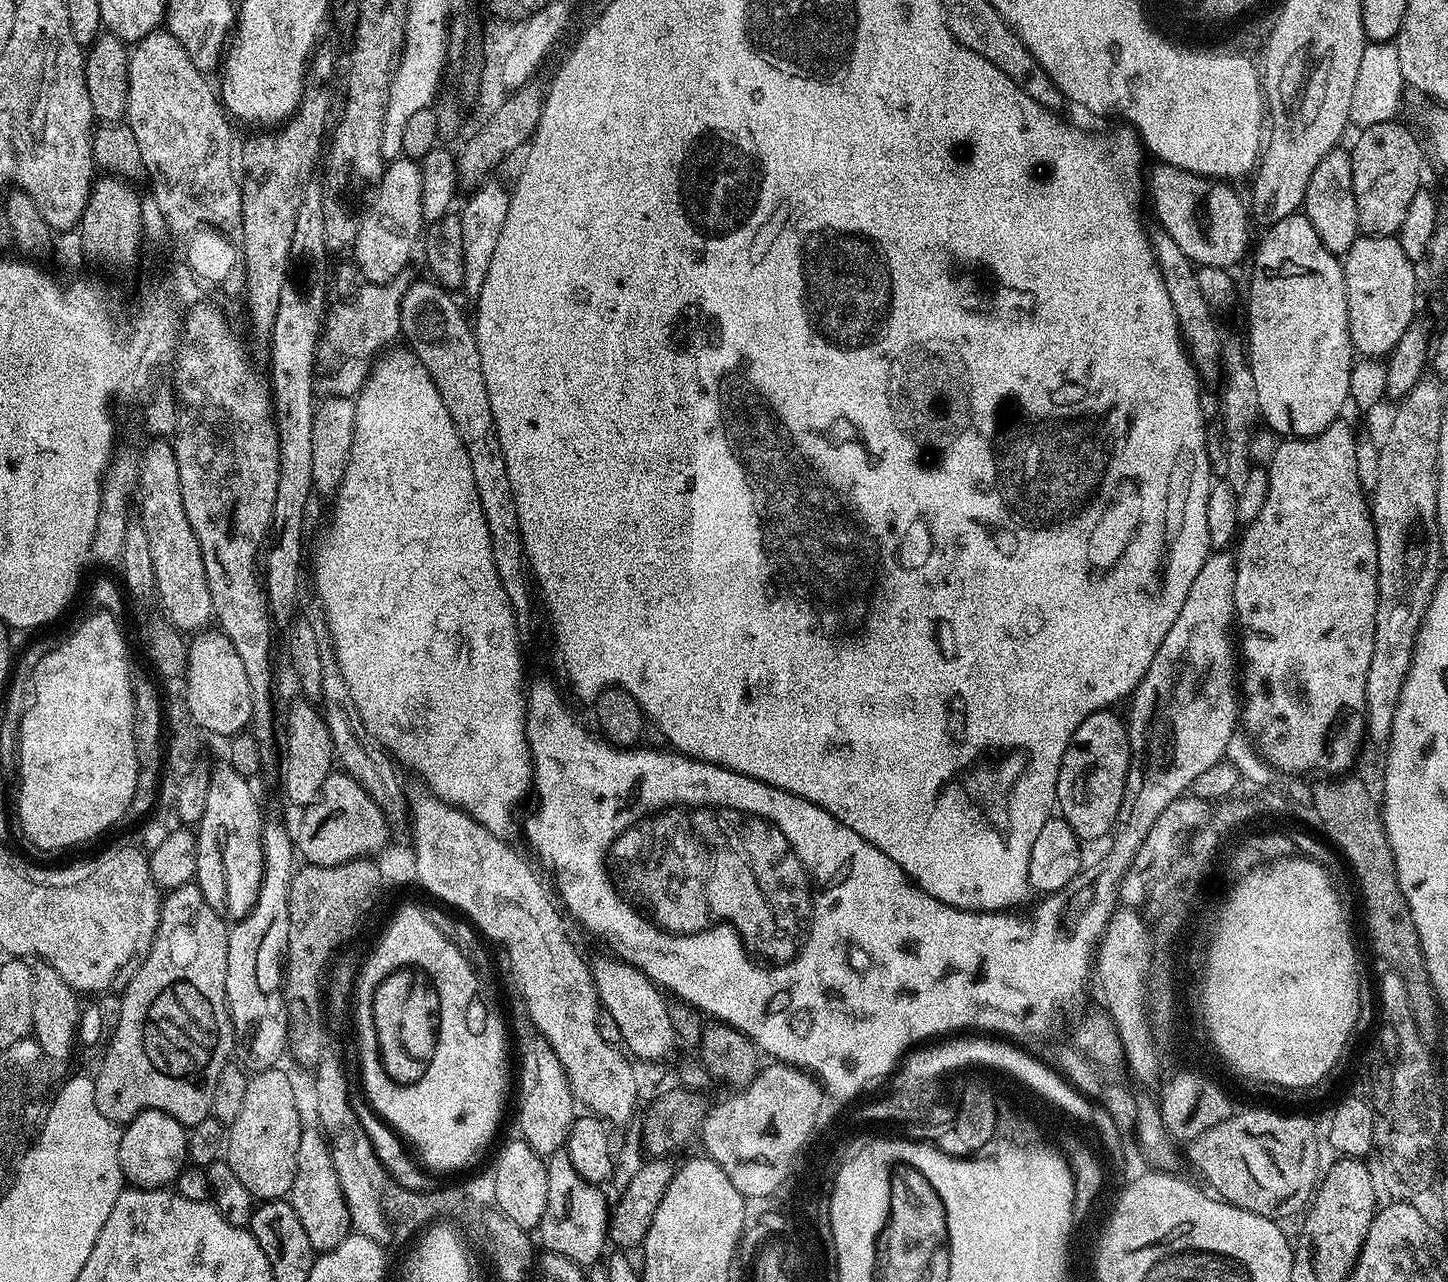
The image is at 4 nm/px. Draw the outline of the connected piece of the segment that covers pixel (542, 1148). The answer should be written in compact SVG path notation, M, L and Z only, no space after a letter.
M539 1034L531 1035L525 1038L520 1048L519 1135L535 1152L547 1158L568 1143L568 1131L574 1119L574 1097L562 1070L562 1062L558 1062L558 1054L554 1054L550 1042Z

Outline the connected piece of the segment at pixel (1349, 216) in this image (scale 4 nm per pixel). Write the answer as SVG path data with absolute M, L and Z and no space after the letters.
M1347 147L1332 148L1322 162L1310 174L1310 186L1306 186L1303 215L1307 216L1310 226L1318 230L1322 246L1336 256L1343 257L1350 250L1356 237L1361 235L1358 222L1358 206L1354 202L1354 174L1352 173L1352 153Z

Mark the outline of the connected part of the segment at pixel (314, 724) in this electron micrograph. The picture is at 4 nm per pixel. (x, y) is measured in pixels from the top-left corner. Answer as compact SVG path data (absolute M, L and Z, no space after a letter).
M300 698L297 704L288 708L288 745L284 748L284 761L280 764L280 784L284 787L284 796L296 807L306 808L306 801L316 788L322 790L326 778L333 775L334 749L330 730L325 717L316 713L315 706L307 699Z

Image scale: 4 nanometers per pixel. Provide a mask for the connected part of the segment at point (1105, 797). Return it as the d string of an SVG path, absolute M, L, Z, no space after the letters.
M1112 710L1095 712L1082 722L1072 735L1058 770L1058 812L1081 842L1100 840L1104 835L1107 837L1120 814L1132 751L1128 745L1125 721L1121 717L1119 720L1114 713Z

